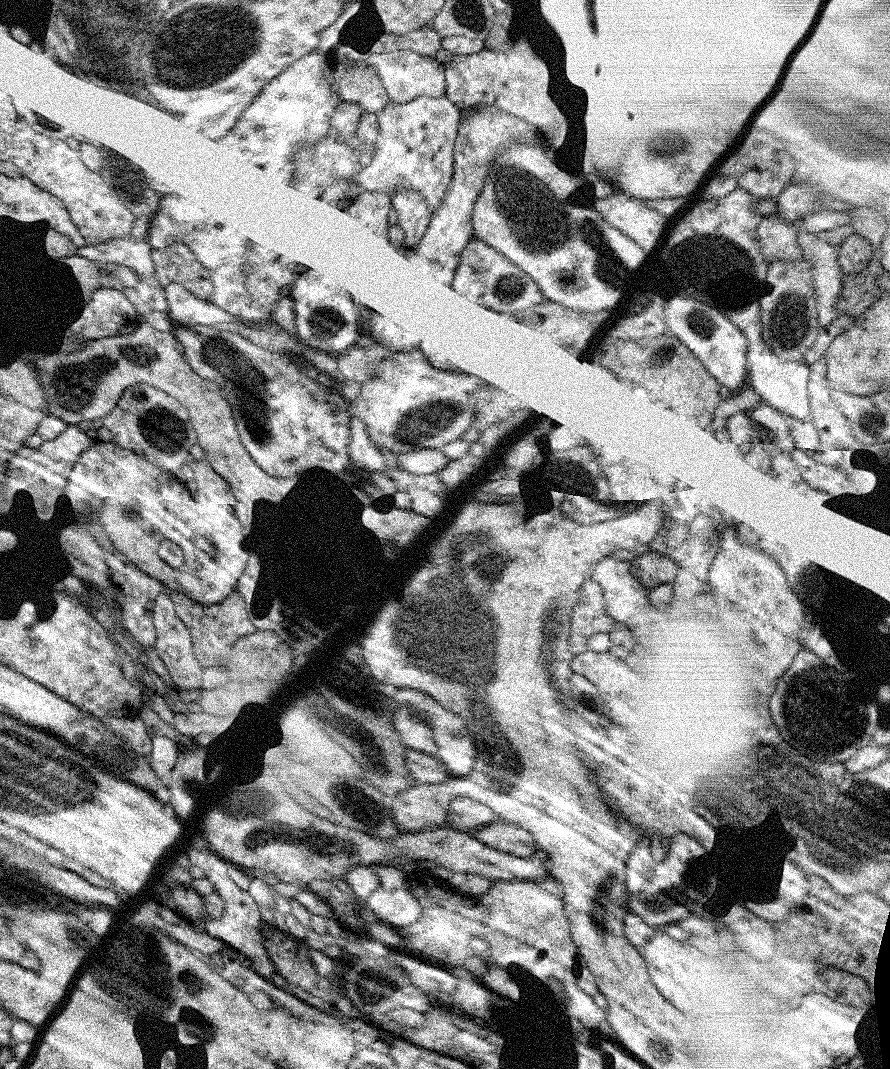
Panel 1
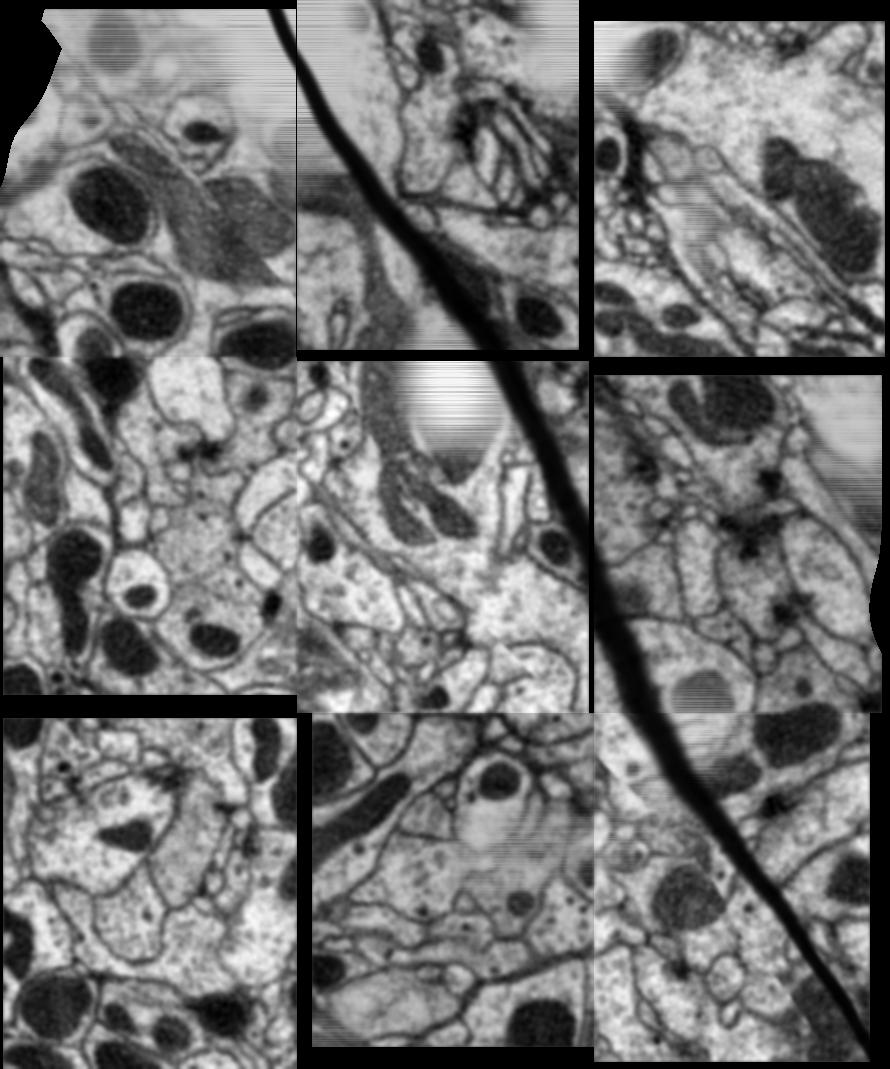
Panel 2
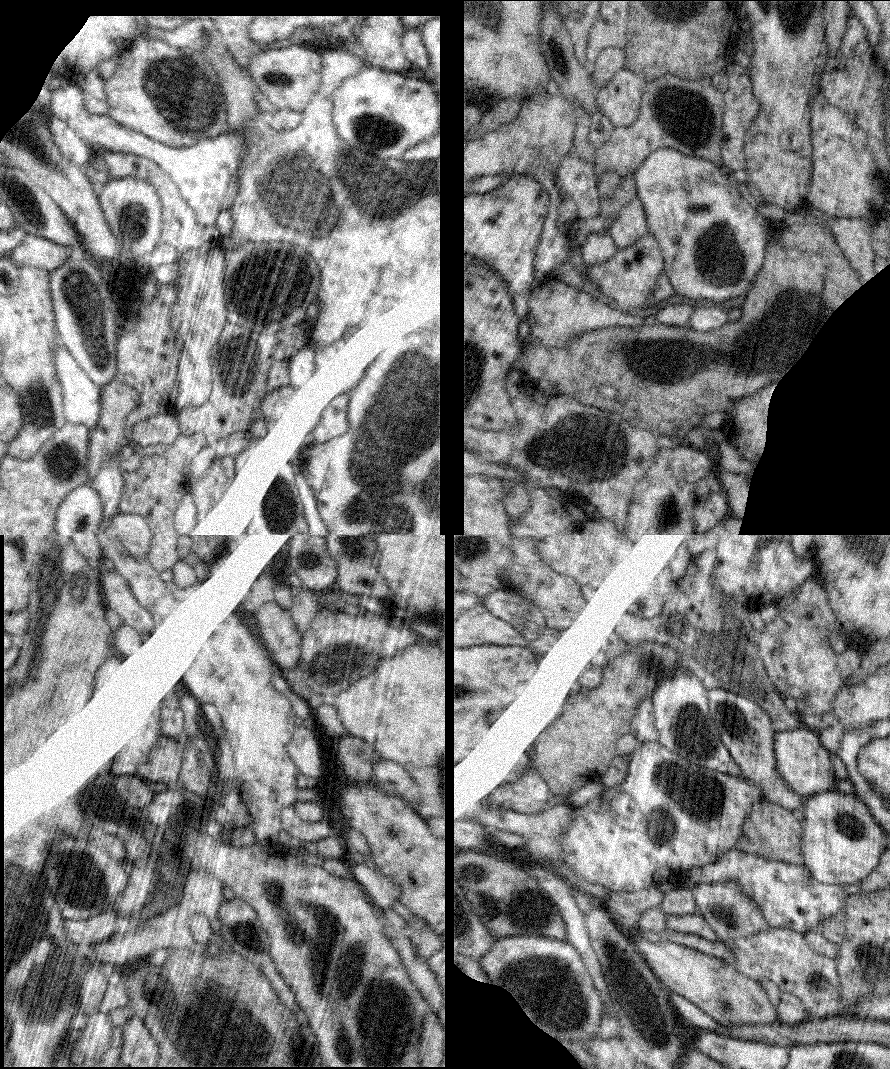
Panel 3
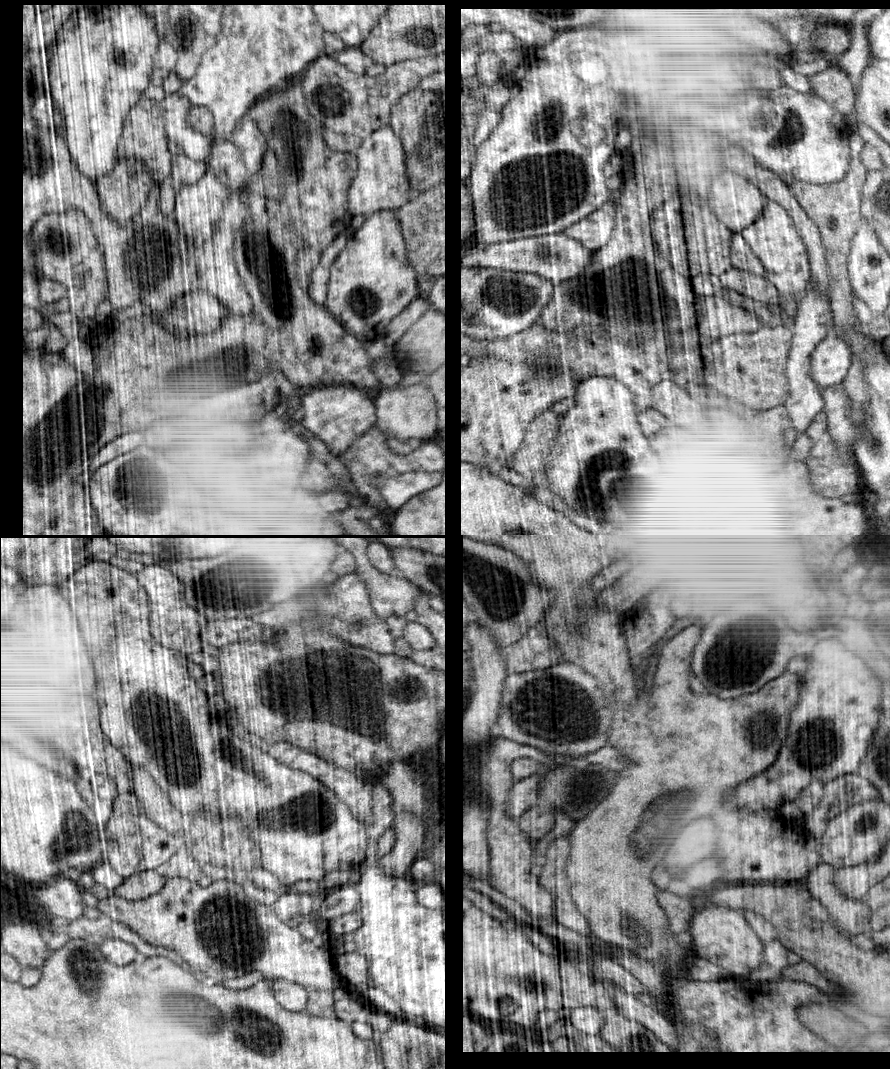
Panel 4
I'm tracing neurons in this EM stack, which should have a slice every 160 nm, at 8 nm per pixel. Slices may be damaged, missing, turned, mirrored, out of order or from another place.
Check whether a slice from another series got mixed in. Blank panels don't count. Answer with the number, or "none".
none

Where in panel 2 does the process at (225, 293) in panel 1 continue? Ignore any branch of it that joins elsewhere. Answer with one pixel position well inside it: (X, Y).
(564, 922)

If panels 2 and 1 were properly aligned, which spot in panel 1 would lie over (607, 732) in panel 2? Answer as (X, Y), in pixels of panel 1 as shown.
(188, 381)

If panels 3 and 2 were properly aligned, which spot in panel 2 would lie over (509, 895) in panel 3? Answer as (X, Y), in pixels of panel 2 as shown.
(156, 1032)

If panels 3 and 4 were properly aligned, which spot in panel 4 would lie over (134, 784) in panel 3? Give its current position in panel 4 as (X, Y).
(534, 822)

